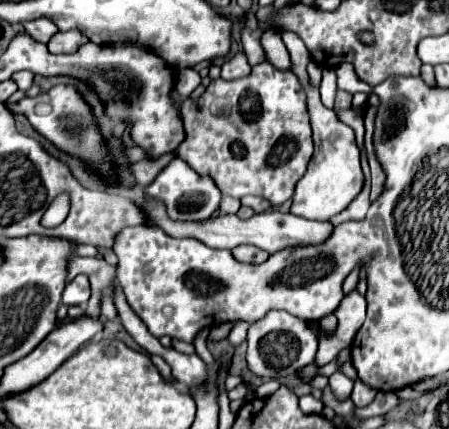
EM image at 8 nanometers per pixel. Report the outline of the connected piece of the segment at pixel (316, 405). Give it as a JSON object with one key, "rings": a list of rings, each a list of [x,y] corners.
{"rings":[[[303,395],[303,397],[299,397],[299,407],[303,413],[321,413],[323,403],[319,399],[315,399],[313,395]]]}

